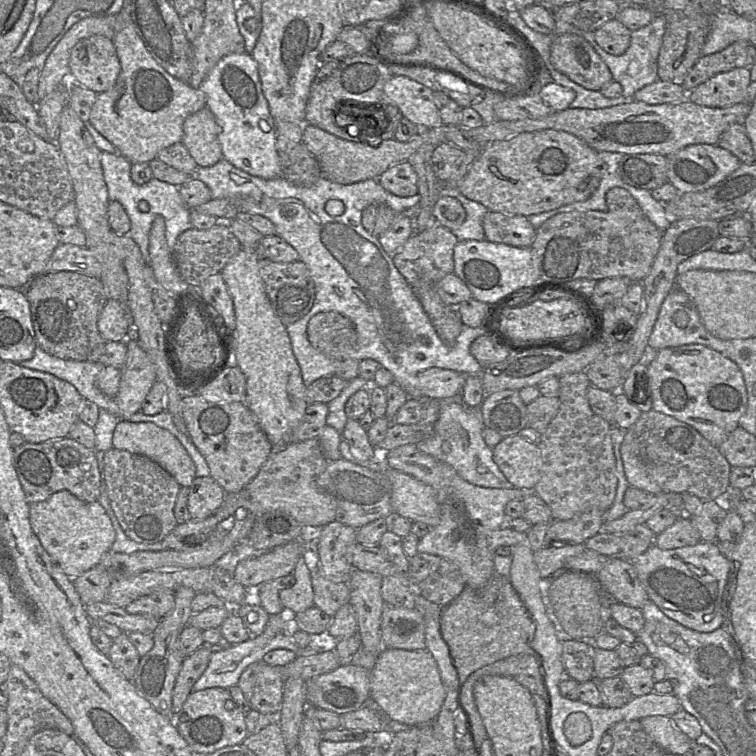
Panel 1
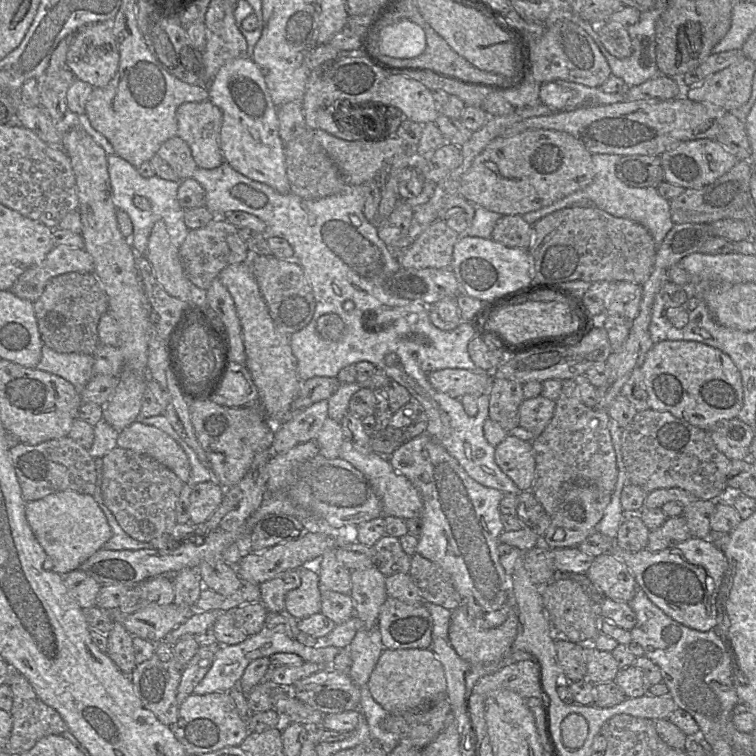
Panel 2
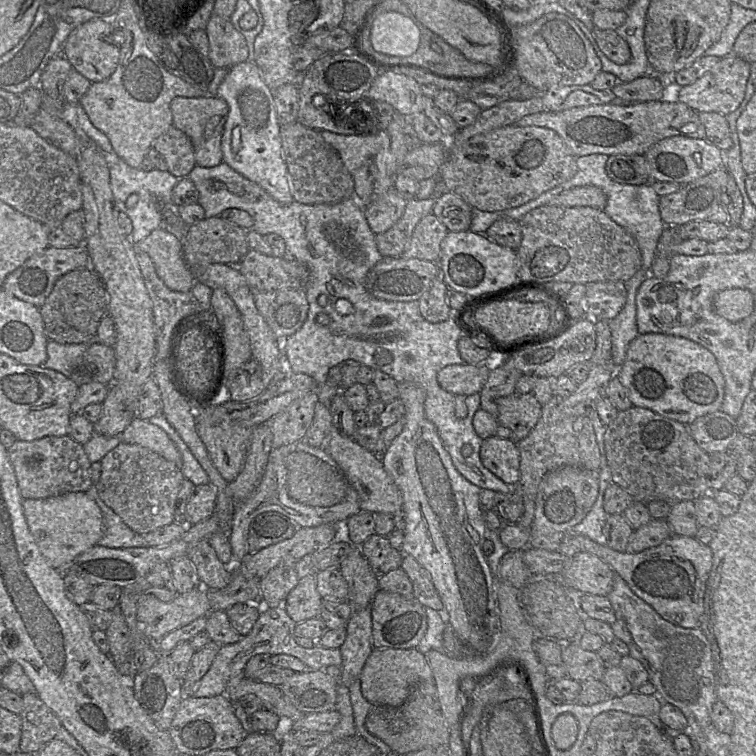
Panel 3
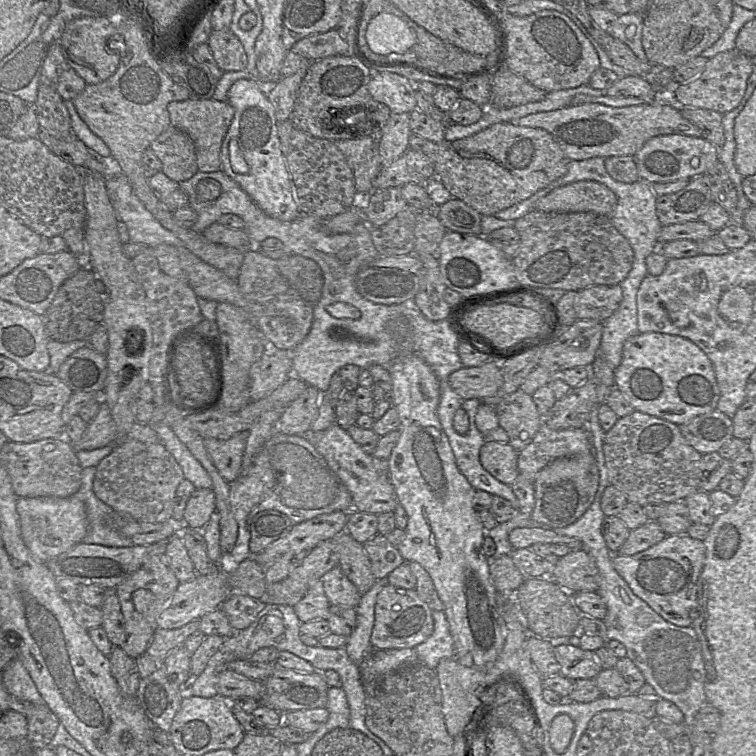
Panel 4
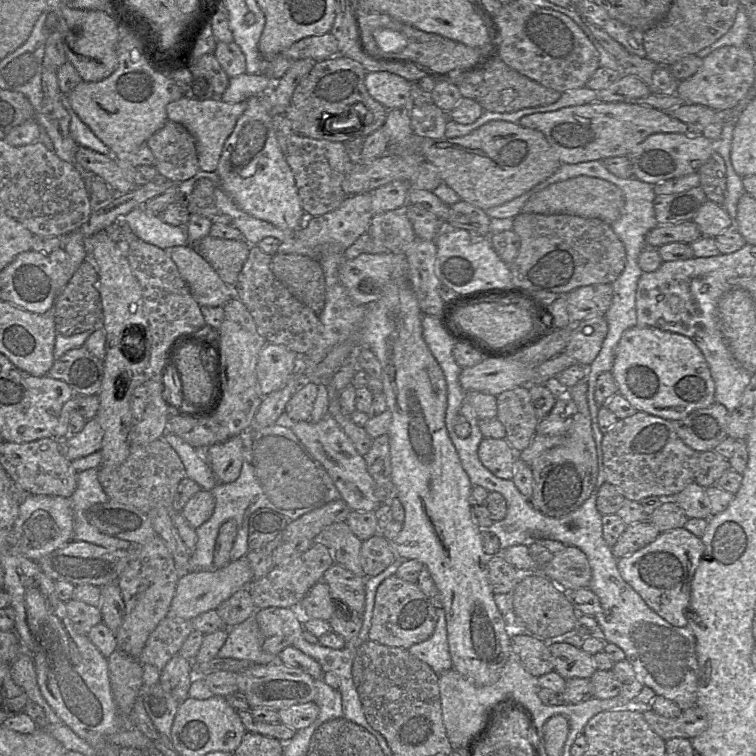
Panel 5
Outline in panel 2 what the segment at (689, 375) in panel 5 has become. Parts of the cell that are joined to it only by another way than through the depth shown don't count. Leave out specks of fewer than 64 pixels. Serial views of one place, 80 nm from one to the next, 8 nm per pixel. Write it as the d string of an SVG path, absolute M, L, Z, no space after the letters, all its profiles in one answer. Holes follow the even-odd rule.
M664 340L653 345L641 367L649 407L667 411L702 430L736 418L743 404L739 370L731 358L715 347L697 341Z

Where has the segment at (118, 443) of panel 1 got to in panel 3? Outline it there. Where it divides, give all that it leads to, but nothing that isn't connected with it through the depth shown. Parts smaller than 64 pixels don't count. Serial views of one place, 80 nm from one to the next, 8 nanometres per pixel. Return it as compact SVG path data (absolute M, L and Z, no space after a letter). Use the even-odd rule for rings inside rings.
M135 417L122 433L122 443L140 445L155 452L182 469L182 455L165 431L146 420Z

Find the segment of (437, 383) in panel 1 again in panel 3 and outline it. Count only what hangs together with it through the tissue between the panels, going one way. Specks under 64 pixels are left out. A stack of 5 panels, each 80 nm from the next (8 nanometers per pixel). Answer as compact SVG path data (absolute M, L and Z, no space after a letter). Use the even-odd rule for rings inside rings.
M490 364L450 365L437 375L439 386L453 395L480 394L490 375Z

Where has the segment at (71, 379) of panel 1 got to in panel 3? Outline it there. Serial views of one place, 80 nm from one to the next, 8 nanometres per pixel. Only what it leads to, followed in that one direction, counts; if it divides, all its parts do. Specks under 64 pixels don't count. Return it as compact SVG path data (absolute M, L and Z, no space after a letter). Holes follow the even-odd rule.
M48 341L46 346L47 360L41 367L59 372L70 378L89 346L87 344L60 344Z

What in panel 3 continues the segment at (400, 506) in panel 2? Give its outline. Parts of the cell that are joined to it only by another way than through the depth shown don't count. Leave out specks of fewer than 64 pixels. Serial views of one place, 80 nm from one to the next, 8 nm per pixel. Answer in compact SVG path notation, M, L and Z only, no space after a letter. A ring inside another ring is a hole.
M340 431L331 433L331 438L326 444L326 451L344 470L356 488L361 511L395 514L402 510L402 494L384 468L380 455L373 454L359 445L353 438L342 435Z

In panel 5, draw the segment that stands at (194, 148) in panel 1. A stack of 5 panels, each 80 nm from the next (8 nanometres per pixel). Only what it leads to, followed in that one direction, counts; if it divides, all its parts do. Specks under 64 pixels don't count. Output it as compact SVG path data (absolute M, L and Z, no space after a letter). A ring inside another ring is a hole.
M182 97L166 105L167 118L183 125L193 136L201 171L215 172L226 139L232 133L239 117L247 108L247 102L226 103L220 98L196 100Z

